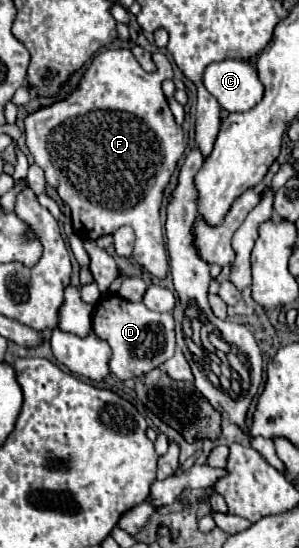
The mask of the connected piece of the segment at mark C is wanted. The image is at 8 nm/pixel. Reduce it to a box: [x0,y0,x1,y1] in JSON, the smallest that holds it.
[203,59,263,111]

